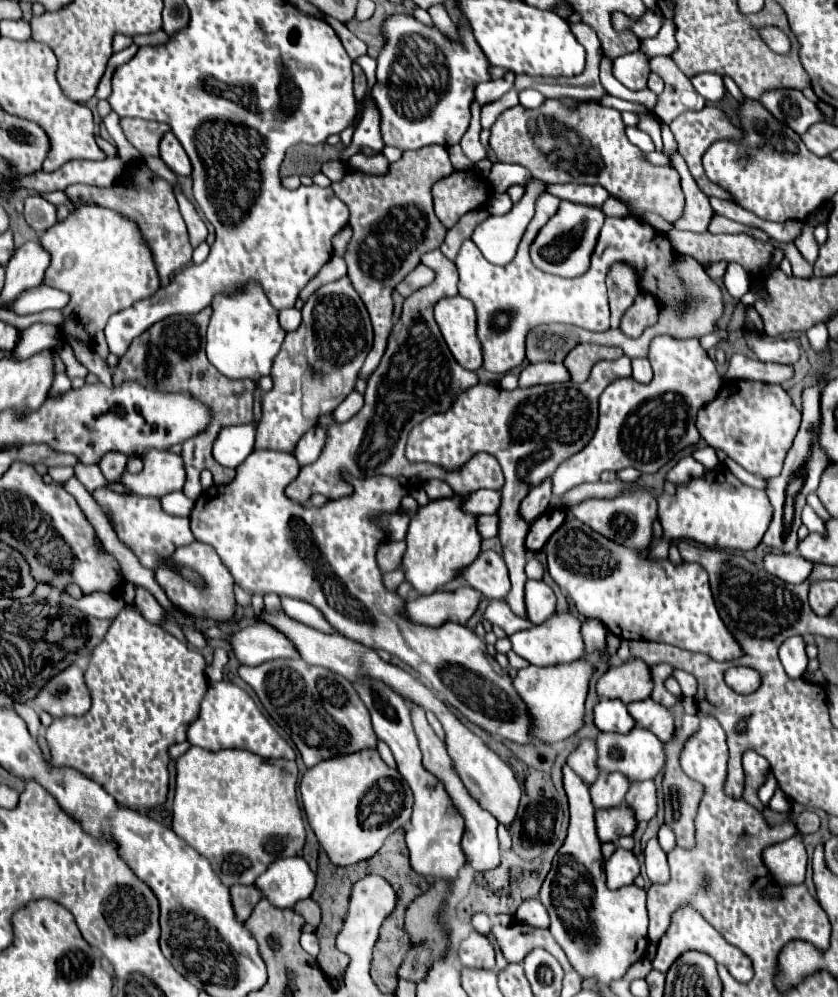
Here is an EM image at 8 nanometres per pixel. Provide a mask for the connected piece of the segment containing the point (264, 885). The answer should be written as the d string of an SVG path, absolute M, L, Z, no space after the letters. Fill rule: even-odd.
M302 857L278 859L270 869L258 877L256 885L264 897L276 907L292 907L300 899L312 895L316 875Z

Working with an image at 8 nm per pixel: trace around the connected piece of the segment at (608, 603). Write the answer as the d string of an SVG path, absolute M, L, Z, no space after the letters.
M568 517L548 539L546 543L548 553L548 571L552 579L558 583L562 591L570 595L574 607L584 617L596 617L604 621L604 625L624 641L644 639L656 643L668 643L686 651L710 655L716 661L732 661L742 657L742 649L734 635L728 631L724 621L718 615L714 605L714 597L708 587L708 573L702 565L694 563L678 563L674 565L670 559L648 559L642 551L626 549L626 545L618 545L600 533L594 533L586 523L578 521L576 517Z

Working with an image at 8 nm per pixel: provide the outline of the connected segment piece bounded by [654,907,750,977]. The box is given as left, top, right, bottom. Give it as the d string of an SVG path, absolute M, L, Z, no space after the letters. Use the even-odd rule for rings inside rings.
M680 907L680 909L674 913L674 917L672 917L670 929L666 931L666 935L664 935L664 937L660 939L660 943L658 943L658 953L656 953L656 957L654 957L654 969L666 973L666 971L670 969L672 961L676 961L676 959L678 959L682 953L686 953L686 951L708 953L710 957L714 957L716 963L726 965L732 977L736 977L736 973L742 973L742 965L750 965L750 959L748 959L746 955L742 955L740 951L736 951L736 947L728 945L726 939L722 939L722 935L720 935L716 929L712 929L712 925L708 925L708 921L706 921L700 913L696 913L696 911L690 909L690 907Z

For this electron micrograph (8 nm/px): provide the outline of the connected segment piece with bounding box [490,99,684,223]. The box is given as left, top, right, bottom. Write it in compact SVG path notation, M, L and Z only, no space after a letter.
M546 99L542 107L526 109L512 107L504 111L498 121L492 125L490 147L504 163L520 163L524 165L536 179L546 183L600 183L608 189L611 196L630 203L631 215L638 217L645 211L654 211L662 215L666 221L674 223L684 213L684 193L680 189L680 177L674 167L656 167L644 159L644 153L634 147L626 137L626 125L622 121L620 111L602 107L596 101L586 101L578 107L566 107L558 99Z

